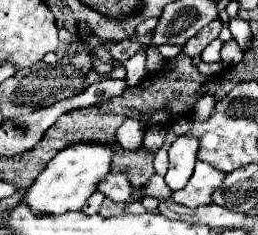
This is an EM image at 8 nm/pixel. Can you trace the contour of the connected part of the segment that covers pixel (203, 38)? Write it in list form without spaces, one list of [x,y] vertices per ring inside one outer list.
[[[219,19],[213,21],[213,23],[209,23],[209,25],[205,25],[193,39],[189,39],[189,43],[185,43],[185,47],[183,47],[181,53],[183,53],[183,55],[189,55],[189,57],[201,55],[201,51],[203,51],[213,39],[217,39],[219,31],[221,31],[221,21],[219,21]]]

